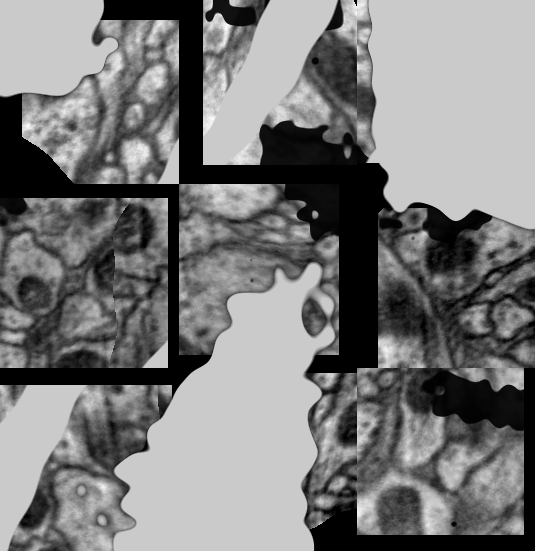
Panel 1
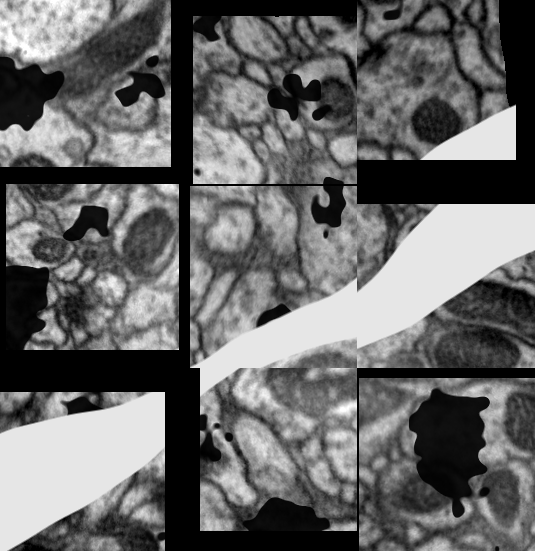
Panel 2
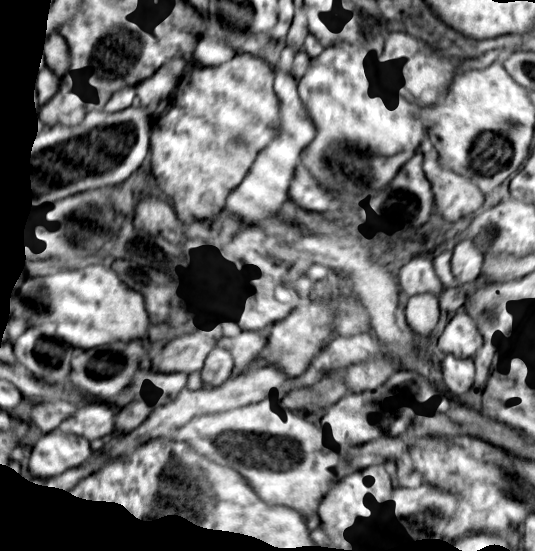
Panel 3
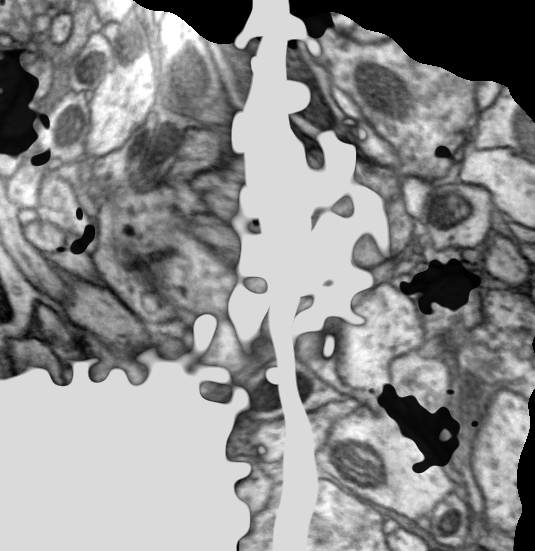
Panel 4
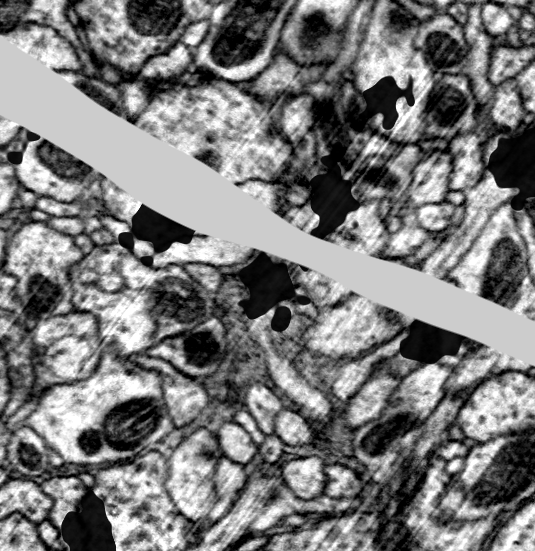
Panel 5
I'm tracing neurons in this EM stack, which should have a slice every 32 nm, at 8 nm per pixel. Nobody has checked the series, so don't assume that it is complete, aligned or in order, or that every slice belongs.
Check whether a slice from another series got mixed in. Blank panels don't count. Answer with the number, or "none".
none

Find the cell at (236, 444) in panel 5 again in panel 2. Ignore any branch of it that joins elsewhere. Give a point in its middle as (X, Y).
(67, 274)

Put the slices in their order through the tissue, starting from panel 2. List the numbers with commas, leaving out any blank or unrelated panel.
2, 1, 4, 3, 5

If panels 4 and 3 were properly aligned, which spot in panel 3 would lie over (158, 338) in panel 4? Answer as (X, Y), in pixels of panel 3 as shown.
(313, 298)

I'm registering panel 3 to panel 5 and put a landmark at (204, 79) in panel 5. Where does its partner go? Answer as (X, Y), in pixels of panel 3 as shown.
(157, 120)

